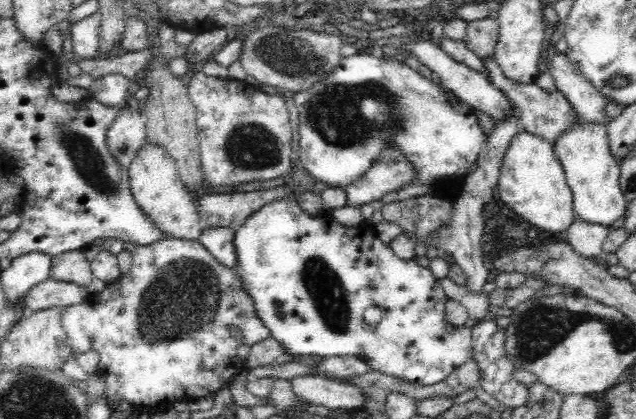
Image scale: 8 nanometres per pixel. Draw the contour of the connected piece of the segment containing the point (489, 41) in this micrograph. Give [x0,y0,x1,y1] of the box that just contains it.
[463,17,500,58]

